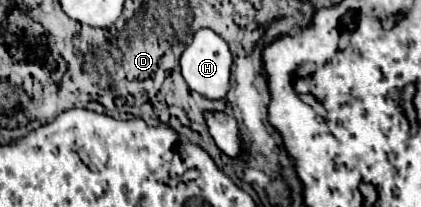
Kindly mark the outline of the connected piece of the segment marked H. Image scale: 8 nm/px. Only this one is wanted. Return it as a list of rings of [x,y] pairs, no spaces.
[[[199,29],[193,37],[193,43],[181,55],[181,73],[187,81],[187,85],[193,91],[197,91],[199,95],[213,99],[213,101],[227,97],[227,93],[231,89],[231,83],[229,83],[231,67],[233,67],[233,53],[231,53],[229,45],[225,43],[225,39],[221,39],[211,29]]]

